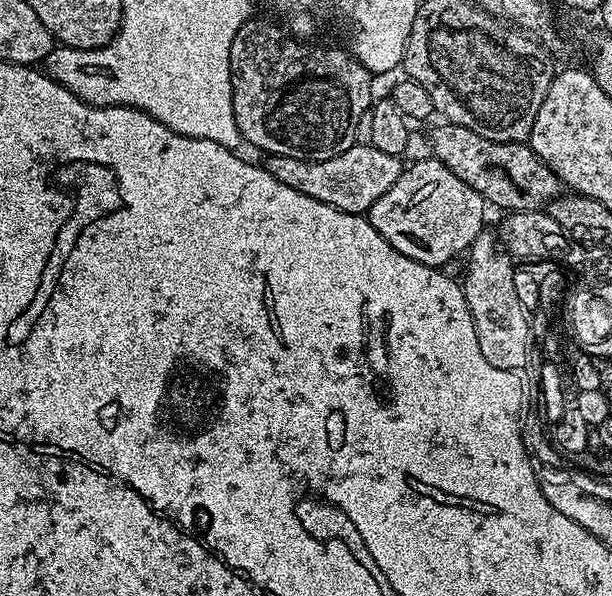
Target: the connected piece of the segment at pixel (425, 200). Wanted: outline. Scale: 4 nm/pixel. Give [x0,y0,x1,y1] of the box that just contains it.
[366,159,485,267]

